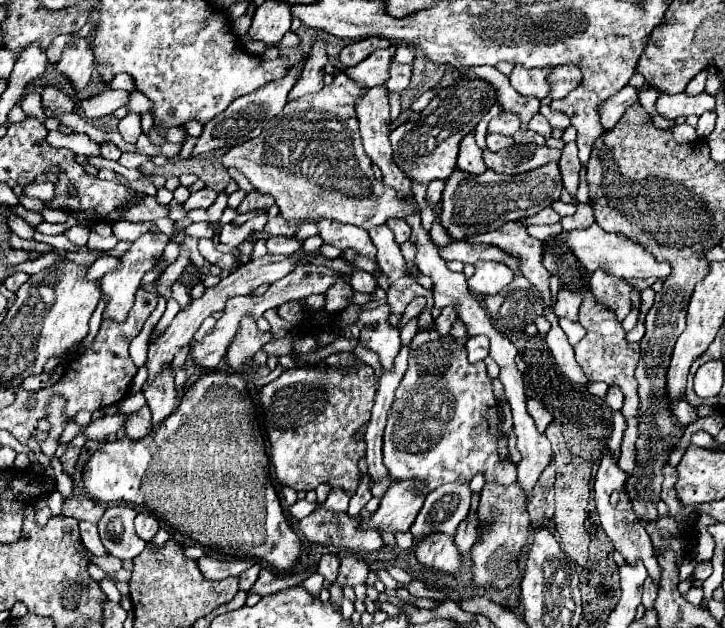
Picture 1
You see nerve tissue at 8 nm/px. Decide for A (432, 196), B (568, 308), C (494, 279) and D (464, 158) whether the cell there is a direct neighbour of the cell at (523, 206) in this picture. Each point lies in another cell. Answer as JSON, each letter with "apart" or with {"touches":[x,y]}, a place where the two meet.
{"A":{"touches":[441,192]},"B":"apart","C":"apart","D":{"touches":[468,171]}}

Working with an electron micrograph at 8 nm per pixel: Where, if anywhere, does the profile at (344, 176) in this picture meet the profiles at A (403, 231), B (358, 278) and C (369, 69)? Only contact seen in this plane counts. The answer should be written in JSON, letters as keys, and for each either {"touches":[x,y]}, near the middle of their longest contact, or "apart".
{"A":{"touches":[393,217]},"B":"apart","C":{"touches":[352,80]}}

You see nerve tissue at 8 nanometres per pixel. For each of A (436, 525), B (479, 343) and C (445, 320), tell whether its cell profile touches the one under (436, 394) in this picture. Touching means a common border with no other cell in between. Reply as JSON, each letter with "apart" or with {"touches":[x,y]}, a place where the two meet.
{"A":{"touches":[446,483]},"B":{"touches":[467,357]},"C":{"touches":[439,333]}}

